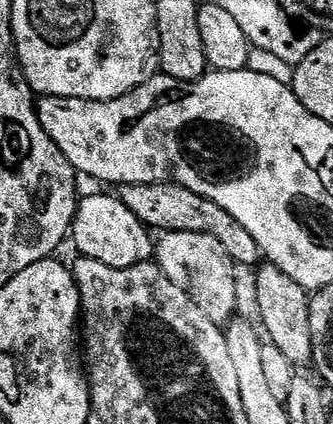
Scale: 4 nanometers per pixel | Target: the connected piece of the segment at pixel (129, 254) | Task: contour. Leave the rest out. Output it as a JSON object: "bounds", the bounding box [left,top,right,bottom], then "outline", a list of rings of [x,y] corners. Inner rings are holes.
{"bounds":[71,196,154,267],"outline":[[[89,196],[80,201],[74,218],[71,240],[77,243],[82,257],[98,259],[113,267],[130,267],[144,261],[154,251],[150,229],[142,224],[132,207],[128,208],[117,196]]]}

